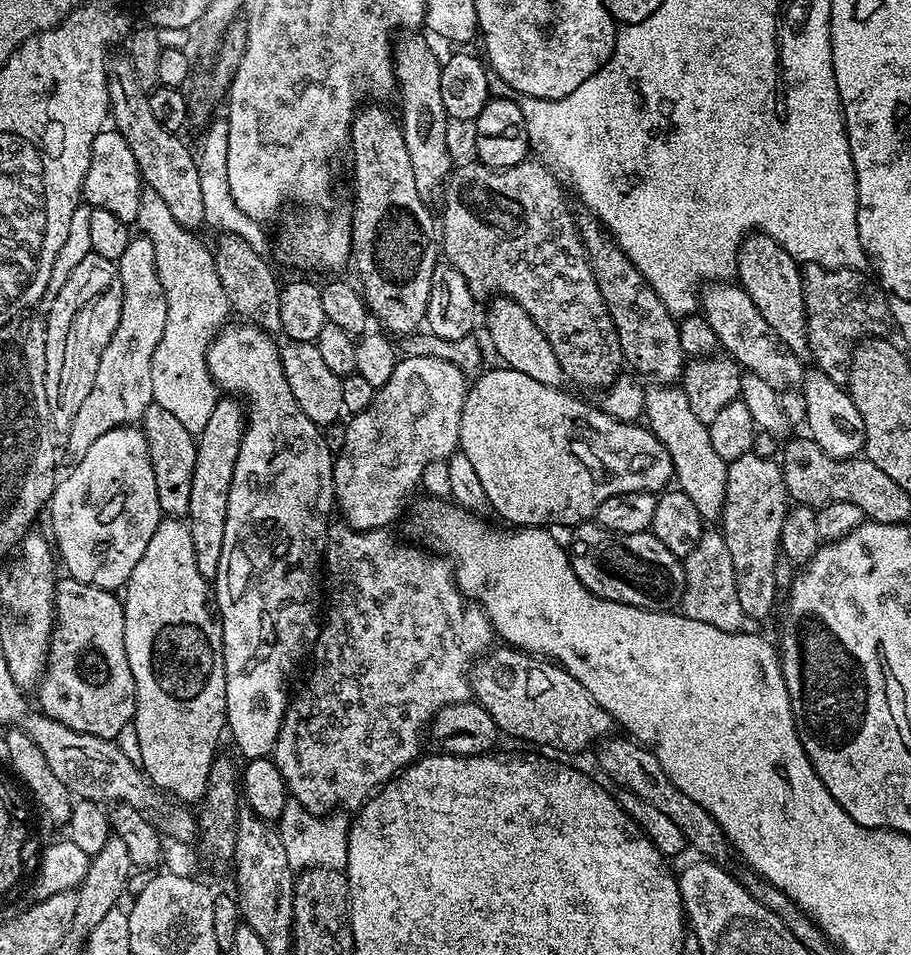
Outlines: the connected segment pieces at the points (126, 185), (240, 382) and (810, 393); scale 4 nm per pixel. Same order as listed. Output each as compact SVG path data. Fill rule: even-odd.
M115 130L99 132L90 150L90 166L86 170L82 200L92 208L110 210L114 218L122 218L122 222L129 226L136 224L139 203L142 201L142 192L146 187L140 179L140 167L134 162L134 154L130 146L126 146L126 138Z
M247 322L229 323L223 327L208 348L208 372L221 393L242 398L246 405L246 427L242 444L238 450L238 462L234 462L234 478L230 482L230 498L226 506L226 538L222 538L222 562L218 566L218 574L214 581L214 607L220 618L222 638L224 639L224 665L226 666L226 732L236 743L238 751L244 755L245 761L263 756L271 757L276 749L278 730L282 730L284 710L288 707L290 692L284 687L288 684L288 675L300 664L304 655L316 648L316 637L320 633L322 620L322 584L316 579L322 576L324 547L328 545L328 515L334 512L336 487L334 486L334 455L323 442L321 429L306 414L302 414L302 406L294 402L294 394L290 394L290 382L286 382L286 374L282 370L280 348L273 337L261 328Z
M812 366L804 373L802 389L804 388L804 416L808 419L807 435L830 458L835 460L850 460L859 457L866 442L866 426L862 423L862 414L858 414L858 406L854 406L852 395L847 387L834 382L834 378L826 378L822 370Z

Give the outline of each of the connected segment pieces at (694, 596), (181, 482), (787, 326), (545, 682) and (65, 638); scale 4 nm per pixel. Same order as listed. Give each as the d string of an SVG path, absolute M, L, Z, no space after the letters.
M719 530L705 531L704 537L690 550L688 556L683 557L686 586L684 596L680 599L679 611L683 615L694 618L694 622L706 622L710 626L718 626L718 630L738 632L745 627L746 617L738 602L738 582L734 578L734 561L730 558L730 550L726 550L724 535Z
M152 403L146 410L142 431L146 446L150 450L150 462L154 466L154 482L158 486L158 506L161 513L168 518L187 517L190 506L190 478L194 478L196 436L156 403Z
M750 232L740 242L740 251L736 253L736 275L741 288L750 294L750 302L758 306L758 314L766 318L770 330L801 358L809 355L808 315L802 298L801 265L774 238L765 232Z
M500 646L479 657L470 673L470 692L477 704L480 704L494 718L497 729L508 736L517 736L520 740L529 740L529 745L545 744L548 748L561 748L564 752L580 752L583 748L595 745L613 731L614 721L598 702L562 665L542 656L531 656L519 648Z
M71 578L57 579L56 619L48 647L48 663L44 665L44 675L40 677L38 685L39 692L39 711L82 734L94 734L103 740L115 741L122 726L133 723L136 715L136 683L126 658L124 606L115 591Z

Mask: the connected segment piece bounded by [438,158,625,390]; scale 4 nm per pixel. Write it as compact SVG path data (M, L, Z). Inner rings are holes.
M535 159L523 160L518 166L509 168L491 168L479 162L464 164L461 168L460 165L453 167L452 175L448 177L442 189L444 209L438 212L438 232L442 237L442 256L447 263L454 265L458 274L462 274L462 278L466 278L472 292L483 294L483 292L493 291L492 293L506 295L514 302L518 302L518 306L522 306L522 310L526 310L526 314L530 314L530 318L534 318L538 330L542 330L542 334L546 334L550 346L554 346L554 354L558 354L558 366L562 366L565 381L573 380L574 383L581 384L584 388L603 390L615 382L616 377L621 375L622 369L625 367L622 346L618 342L614 322L606 310L606 302L602 302L602 294L598 290L598 282L594 278L592 267L584 251L584 243L580 241L577 217L575 215L572 217L572 212L568 209L567 202L564 201L564 192L560 189L559 182L556 181L557 173L547 163Z

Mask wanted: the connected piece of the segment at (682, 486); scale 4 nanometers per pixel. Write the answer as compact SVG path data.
M649 383L644 389L643 419L646 427L662 442L662 446L666 446L679 491L684 492L690 502L694 502L694 507L698 514L702 514L705 522L719 521L726 498L729 461L714 451L708 426L694 418L694 410L690 410L690 402L686 402L683 387Z

